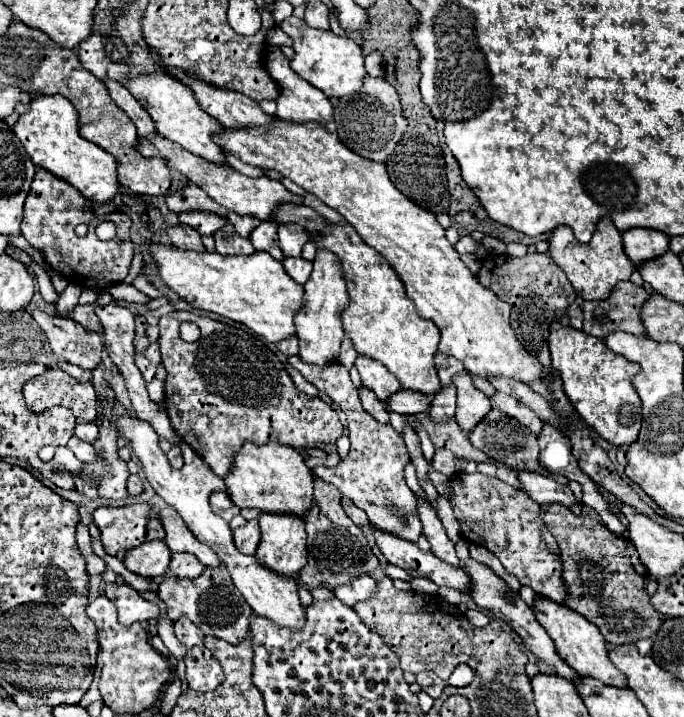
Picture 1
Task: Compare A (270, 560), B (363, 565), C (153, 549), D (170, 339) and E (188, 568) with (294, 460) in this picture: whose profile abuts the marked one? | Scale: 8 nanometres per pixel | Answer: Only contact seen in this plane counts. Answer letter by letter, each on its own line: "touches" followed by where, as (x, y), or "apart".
A: touches (283, 513)
B: touches (313, 498)
C: apart
D: touches (259, 445)
E: apart

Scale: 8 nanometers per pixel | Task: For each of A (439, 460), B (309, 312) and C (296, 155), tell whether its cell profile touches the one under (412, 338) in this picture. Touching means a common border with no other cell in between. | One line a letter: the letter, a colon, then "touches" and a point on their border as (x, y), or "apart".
A: apart
B: touches (345, 284)
C: touches (399, 279)

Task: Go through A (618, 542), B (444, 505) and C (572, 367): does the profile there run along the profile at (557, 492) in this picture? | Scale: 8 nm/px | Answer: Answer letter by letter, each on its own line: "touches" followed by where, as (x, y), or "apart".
A: touches (560, 504)
B: apart
C: apart

